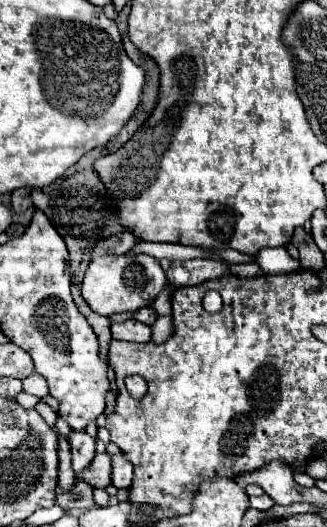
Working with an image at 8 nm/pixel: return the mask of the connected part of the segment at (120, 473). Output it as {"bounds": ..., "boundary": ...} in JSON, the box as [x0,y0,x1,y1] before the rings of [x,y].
{"bounds":[112,454,132,488],"boundary":[[[124,454],[112,456],[112,484],[116,488],[130,488],[132,484],[132,462]]]}

